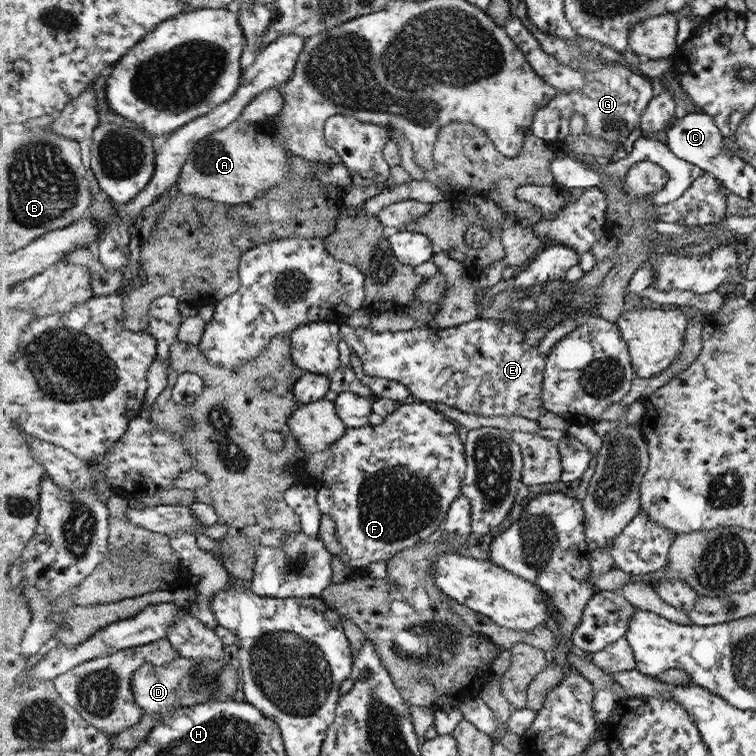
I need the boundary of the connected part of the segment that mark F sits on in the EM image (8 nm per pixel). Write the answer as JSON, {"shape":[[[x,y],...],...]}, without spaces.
{"shape":[[[414,402],[410,404],[401,404],[396,411],[392,412],[378,425],[366,425],[360,428],[346,428],[345,434],[341,436],[337,442],[331,444],[329,449],[332,451],[332,459],[328,461],[328,467],[323,473],[321,480],[316,483],[317,486],[317,503],[322,513],[333,516],[335,524],[337,525],[338,542],[344,548],[344,559],[347,566],[349,566],[354,574],[365,572],[372,562],[385,562],[394,558],[394,554],[399,554],[408,548],[412,548],[428,538],[438,524],[444,520],[446,512],[449,512],[454,500],[456,500],[462,492],[462,478],[464,476],[464,468],[467,467],[464,460],[464,449],[462,442],[458,438],[456,426],[454,423],[448,422],[448,418],[442,418],[438,412],[434,412],[430,406],[424,402]]]}

